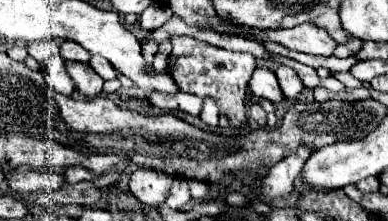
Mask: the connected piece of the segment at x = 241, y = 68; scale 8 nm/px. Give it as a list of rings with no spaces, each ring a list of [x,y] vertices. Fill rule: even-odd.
[[[174,35],[172,39],[172,53],[168,55],[168,73],[176,81],[180,91],[206,97],[212,95],[218,101],[220,113],[226,113],[230,117],[230,125],[242,125],[246,121],[246,109],[244,109],[244,97],[248,89],[250,75],[256,69],[256,59],[250,53],[234,53],[204,41],[198,41],[194,37],[186,35]]]

